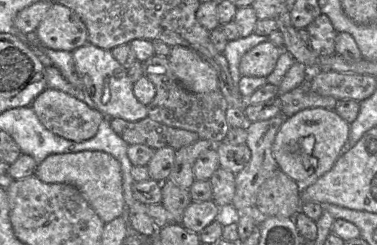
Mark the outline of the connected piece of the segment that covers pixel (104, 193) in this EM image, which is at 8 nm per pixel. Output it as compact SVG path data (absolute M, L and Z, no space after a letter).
M103 151L51 154L38 164L35 175L44 183L75 186L105 224L123 214L122 171L119 161L111 154Z

